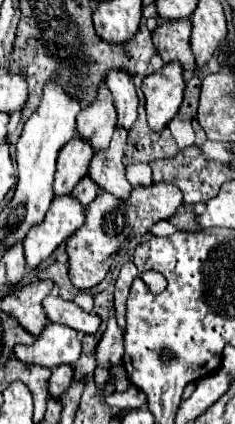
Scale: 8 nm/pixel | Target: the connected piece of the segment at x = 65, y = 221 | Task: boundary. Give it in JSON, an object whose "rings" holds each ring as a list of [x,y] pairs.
{"rings":[[[54,197],[44,223],[40,223],[40,229],[32,229],[32,233],[28,233],[22,241],[28,267],[36,269],[42,261],[46,261],[60,243],[82,227],[82,223],[84,209],[78,201],[70,201],[70,197]]]}

